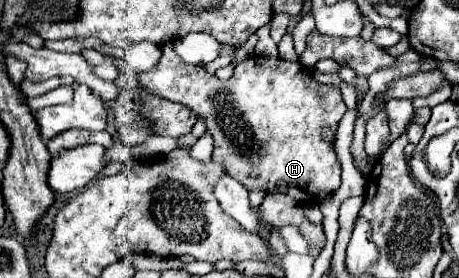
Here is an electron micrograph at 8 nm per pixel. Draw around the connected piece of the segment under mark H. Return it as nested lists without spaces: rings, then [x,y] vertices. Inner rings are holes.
[[[172,42],[162,44],[162,60],[150,70],[138,76],[140,86],[152,94],[184,104],[194,110],[196,116],[206,120],[206,128],[214,138],[212,160],[220,162],[226,172],[238,178],[246,188],[260,190],[264,194],[284,192],[296,200],[314,200],[322,194],[332,194],[340,186],[340,162],[334,148],[322,138],[322,130],[336,130],[346,112],[342,92],[336,86],[320,84],[310,72],[304,72],[298,62],[286,62],[282,58],[250,56],[236,64],[230,80],[218,80],[210,76],[202,66],[186,64],[172,48]]]

